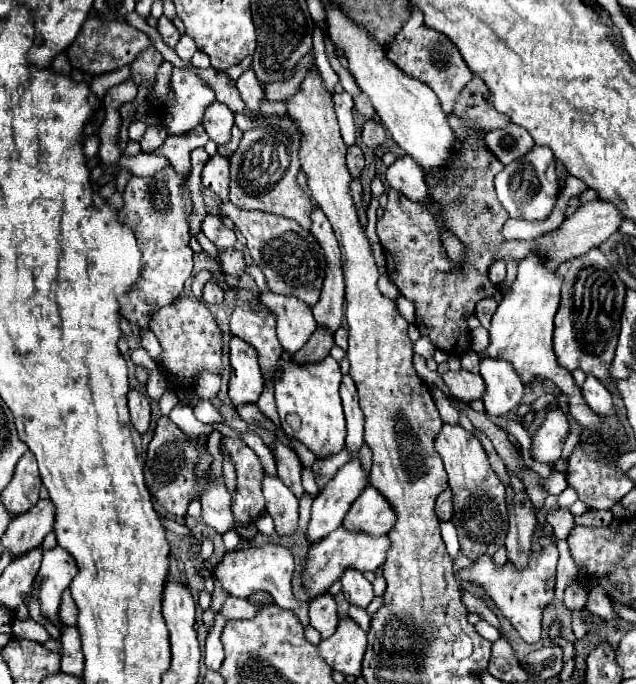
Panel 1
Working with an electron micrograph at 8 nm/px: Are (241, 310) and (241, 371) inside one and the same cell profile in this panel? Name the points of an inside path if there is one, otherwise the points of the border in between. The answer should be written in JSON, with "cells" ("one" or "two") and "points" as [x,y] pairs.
{"cells":"two","points":[[233,336],[241,337],[252,347],[255,347],[255,350],[258,352],[258,361],[263,376],[267,378]]}

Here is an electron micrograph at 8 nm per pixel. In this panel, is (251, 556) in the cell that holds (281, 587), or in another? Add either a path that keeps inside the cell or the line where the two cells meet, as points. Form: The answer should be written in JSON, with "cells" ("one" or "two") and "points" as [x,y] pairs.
{"cells":"one","points":[[268,560]]}

